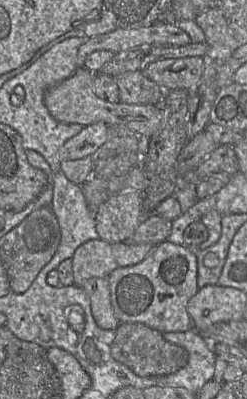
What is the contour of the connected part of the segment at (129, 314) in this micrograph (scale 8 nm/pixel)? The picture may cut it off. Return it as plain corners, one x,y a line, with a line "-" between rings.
166,240
154,247
141,262
120,267
108,276
111,303
118,320
147,325
161,333
185,332
193,329
187,312
189,300
198,292
197,257
186,245

